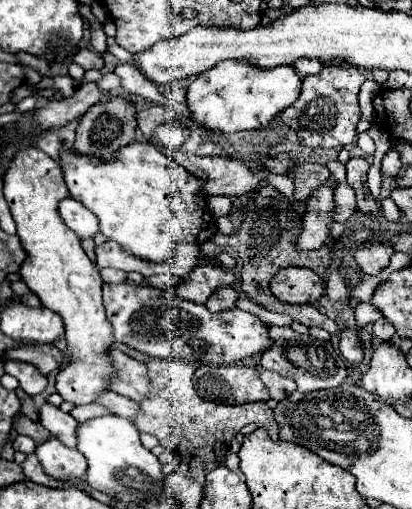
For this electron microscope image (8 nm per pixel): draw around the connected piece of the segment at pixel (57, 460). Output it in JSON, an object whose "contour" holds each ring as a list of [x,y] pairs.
{"contour":[[[49,439],[43,445],[37,445],[35,455],[43,465],[43,471],[59,481],[67,481],[71,477],[83,479],[87,475],[87,461],[77,449],[69,449],[57,439]]]}

